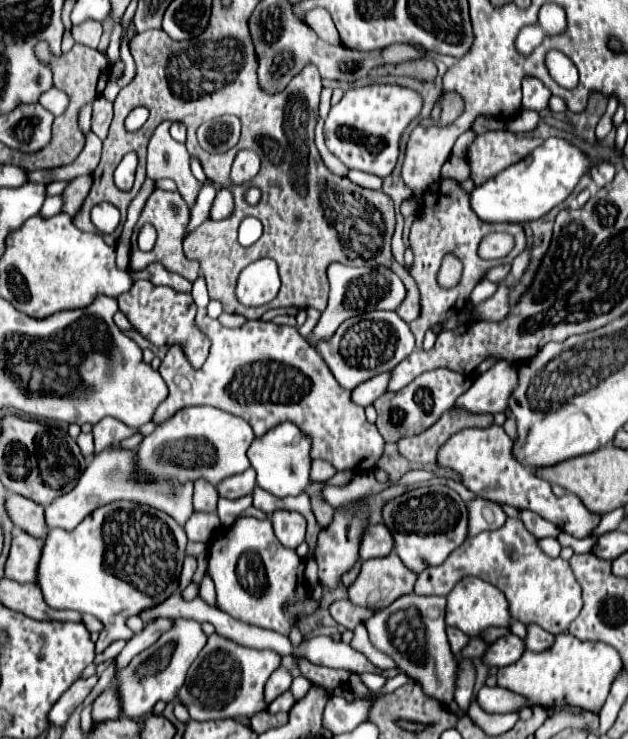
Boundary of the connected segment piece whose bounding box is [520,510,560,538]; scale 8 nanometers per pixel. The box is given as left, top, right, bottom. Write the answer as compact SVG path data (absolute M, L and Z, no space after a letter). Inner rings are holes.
M520 510L520 518L522 518L526 530L530 534L534 534L536 538L546 538L546 536L554 536L556 538L560 534L560 528L556 528L552 522L546 522L538 514L532 514L528 510Z

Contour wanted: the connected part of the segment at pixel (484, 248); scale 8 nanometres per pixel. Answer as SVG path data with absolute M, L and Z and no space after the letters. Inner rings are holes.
M495 232L488 234L482 242L480 242L480 258L486 258L486 260L494 260L494 258L502 258L506 256L510 250L512 250L514 242L512 242L512 236L508 233Z

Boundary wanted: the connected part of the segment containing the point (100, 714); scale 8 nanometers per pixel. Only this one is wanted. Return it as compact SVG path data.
M110 686L106 692L102 692L94 704L92 704L92 712L94 712L94 722L102 722L108 718L120 718L120 690L116 690L118 686Z

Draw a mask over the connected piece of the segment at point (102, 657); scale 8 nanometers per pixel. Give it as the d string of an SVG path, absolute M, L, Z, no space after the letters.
M114 640L114 642L112 642L112 644L102 652L102 654L98 654L98 656L94 658L94 664L102 664L102 662L106 662L106 660L116 658L124 646L126 646L124 640Z

